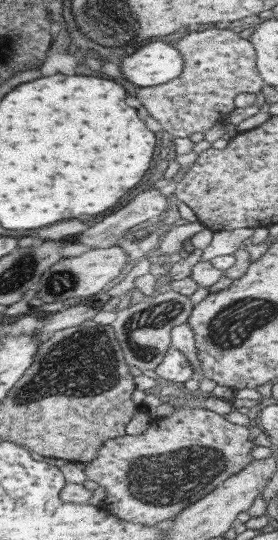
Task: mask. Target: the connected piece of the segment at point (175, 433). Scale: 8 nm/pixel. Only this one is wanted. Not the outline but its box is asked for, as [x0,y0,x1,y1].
[83,406,254,524]

